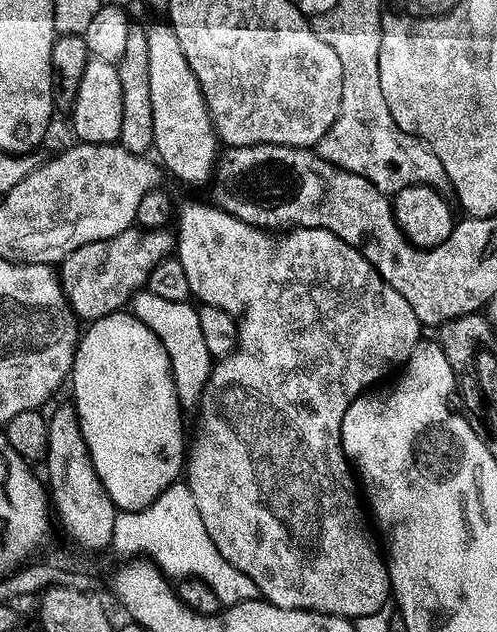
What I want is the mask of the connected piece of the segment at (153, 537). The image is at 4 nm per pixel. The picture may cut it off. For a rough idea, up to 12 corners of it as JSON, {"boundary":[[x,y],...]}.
{"boundary":[[185,484],[118,512],[112,550],[170,580],[200,579],[223,607],[259,597],[220,556]]}

